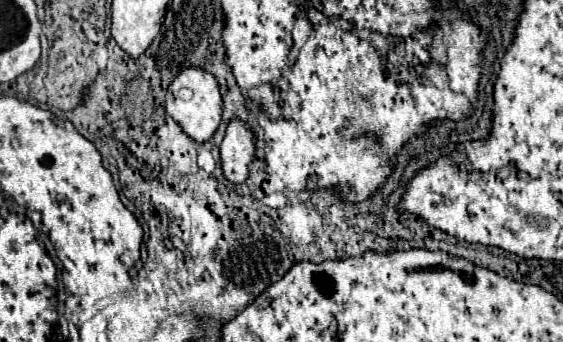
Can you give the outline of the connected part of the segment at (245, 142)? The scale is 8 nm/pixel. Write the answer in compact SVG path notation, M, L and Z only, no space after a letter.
M231 119L221 143L223 175L231 183L243 183L249 175L249 165L255 159L255 131L243 119Z

